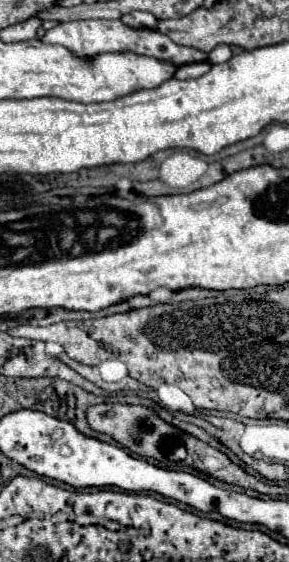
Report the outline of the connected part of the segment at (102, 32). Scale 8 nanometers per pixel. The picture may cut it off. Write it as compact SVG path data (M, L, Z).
M73 20L73 22L61 22L57 28L51 28L45 32L43 42L47 44L61 44L75 52L77 56L95 56L101 52L121 52L121 50L131 50L135 54L145 54L153 56L159 60L171 60L177 66L191 64L191 62L205 62L207 54L195 48L179 46L165 34L149 28L131 28L125 26L121 20Z

